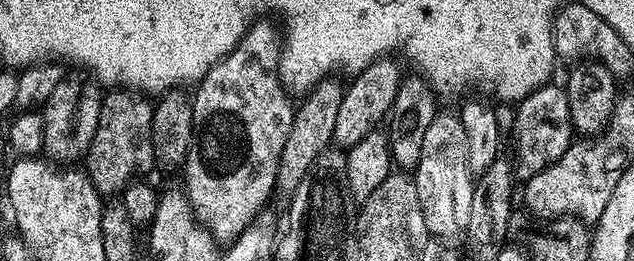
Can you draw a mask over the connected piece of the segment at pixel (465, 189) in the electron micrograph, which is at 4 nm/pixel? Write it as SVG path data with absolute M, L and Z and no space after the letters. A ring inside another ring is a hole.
M439 112L435 120L431 120L423 139L423 156L419 156L419 164L412 179L419 192L419 202L423 208L423 216L427 220L430 235L437 240L457 240L453 238L459 237L460 234L462 237L471 224L471 196L475 176L467 162L467 131L461 123L460 113Z

